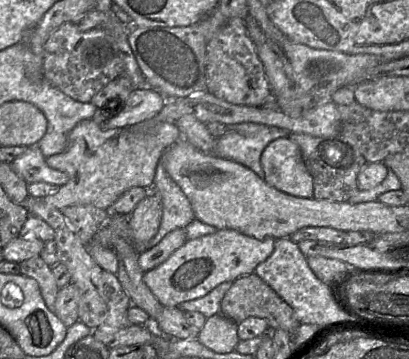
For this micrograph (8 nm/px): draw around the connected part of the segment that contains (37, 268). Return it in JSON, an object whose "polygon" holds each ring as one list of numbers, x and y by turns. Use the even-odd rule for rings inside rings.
{"polygon":[[37,256,19,263,19,269,19,274,37,281,47,308,54,312,54,303,59,288,52,273,52,268,40,256]]}

